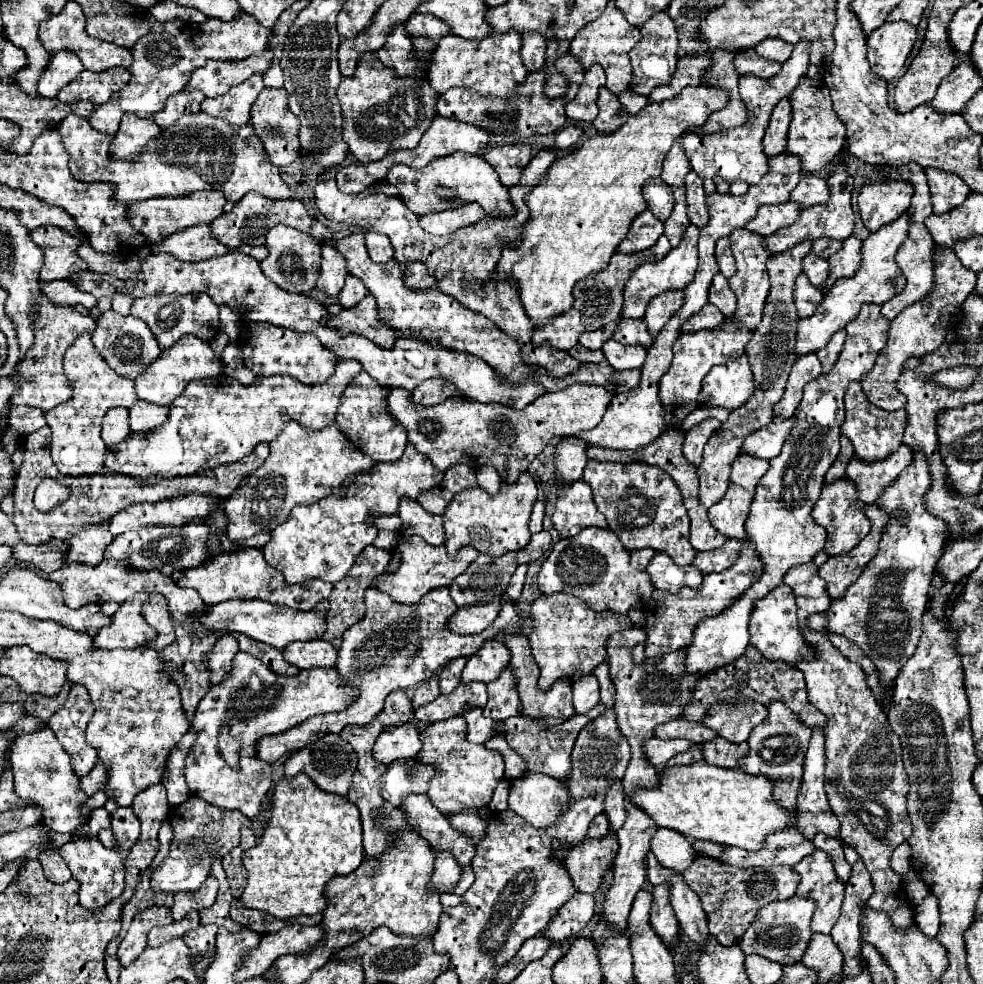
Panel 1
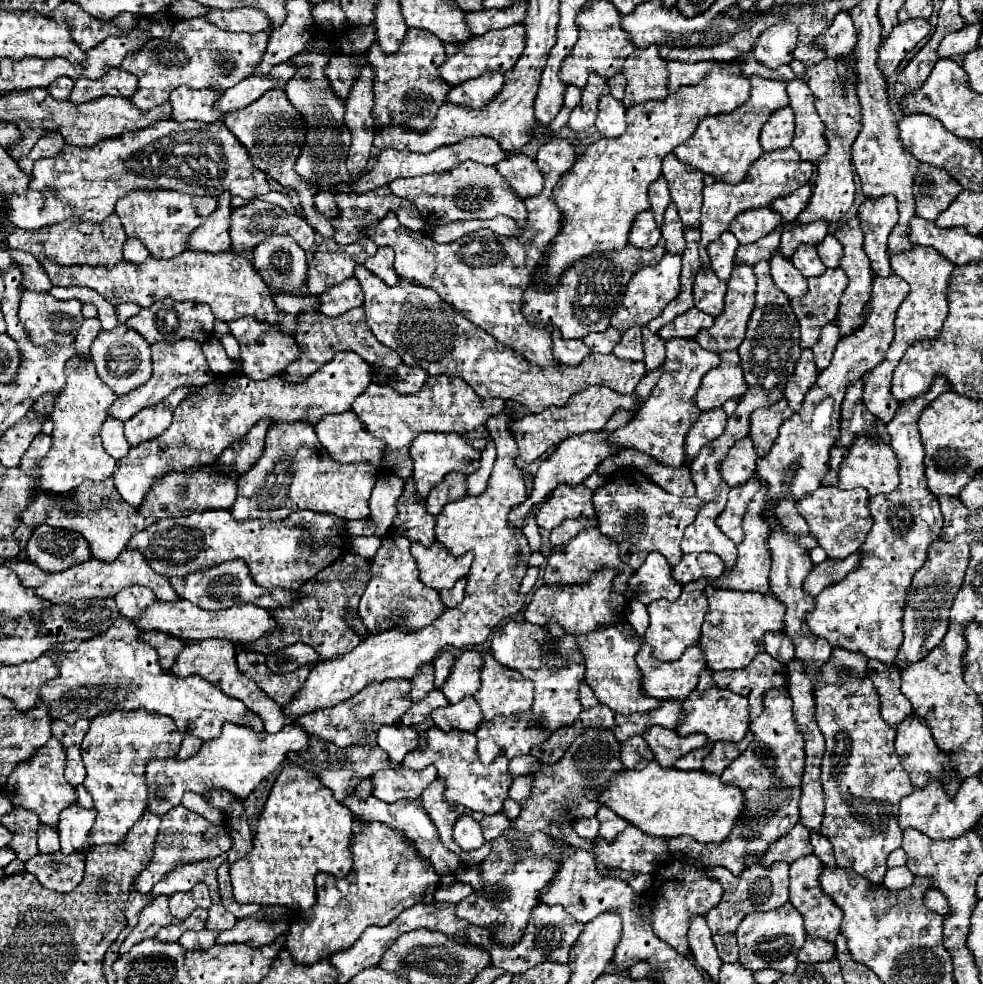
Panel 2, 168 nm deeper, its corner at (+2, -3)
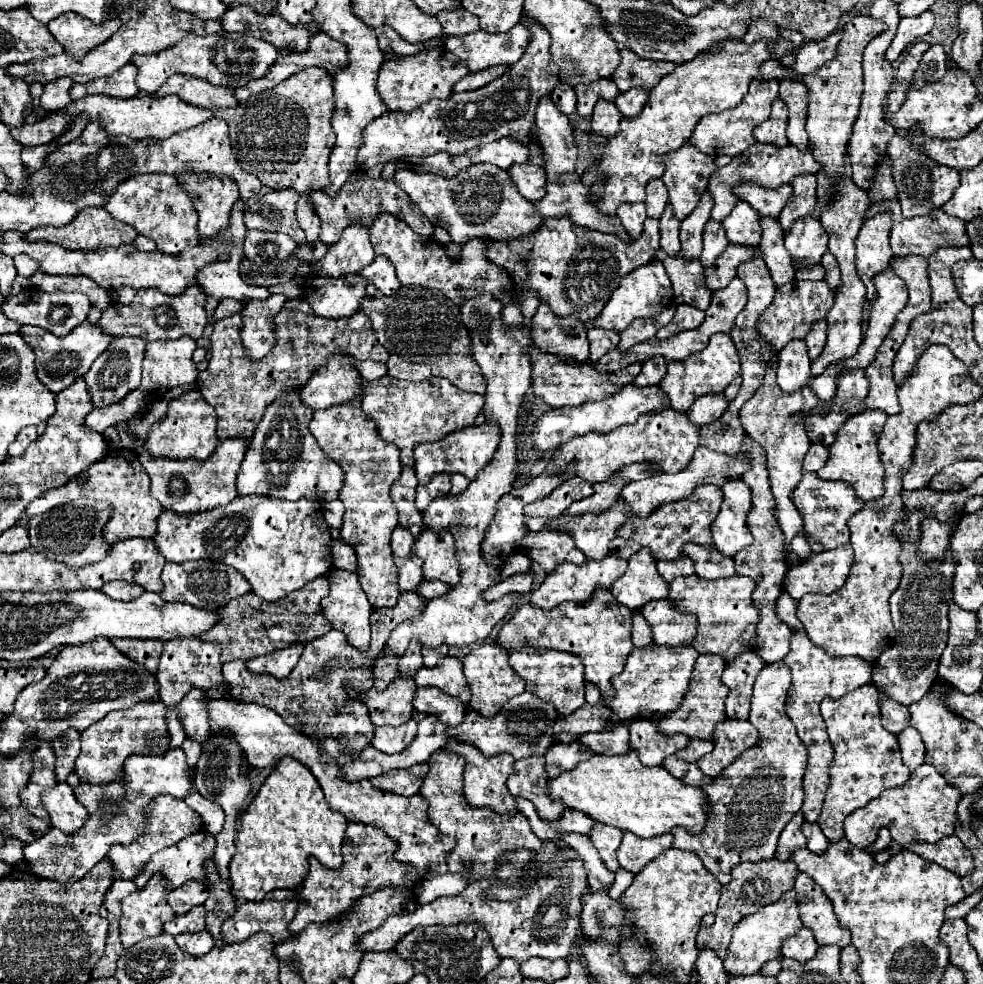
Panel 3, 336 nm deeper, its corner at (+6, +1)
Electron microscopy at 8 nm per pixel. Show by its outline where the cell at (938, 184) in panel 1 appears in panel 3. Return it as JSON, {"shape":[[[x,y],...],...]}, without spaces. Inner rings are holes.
{"shape":[[[895,135],[891,139],[887,147],[887,155],[893,161],[893,177],[895,177],[899,203],[903,207],[905,217],[927,215],[933,209],[943,207],[953,197],[953,191],[959,187],[959,171],[945,165],[935,165],[935,161],[931,161],[931,157],[927,157],[925,153],[913,151],[909,141],[901,135]]]}

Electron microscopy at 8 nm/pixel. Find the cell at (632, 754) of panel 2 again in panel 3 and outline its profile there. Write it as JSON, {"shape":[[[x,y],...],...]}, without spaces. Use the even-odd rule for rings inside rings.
{"shape":[[[623,725],[605,729],[605,731],[585,733],[583,737],[579,737],[579,741],[587,745],[593,753],[601,753],[601,755],[621,755],[631,751],[629,731]]]}

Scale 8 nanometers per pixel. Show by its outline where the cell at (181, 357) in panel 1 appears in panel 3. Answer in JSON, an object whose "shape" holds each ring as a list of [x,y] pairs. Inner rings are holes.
{"shape":[[[179,337],[179,339],[173,339],[173,341],[153,341],[153,343],[147,343],[145,359],[143,359],[143,381],[141,381],[139,389],[131,391],[127,397],[123,397],[123,401],[117,401],[115,405],[109,405],[107,409],[93,409],[87,415],[87,427],[103,433],[107,427],[117,425],[119,421],[131,419],[143,405],[149,405],[151,401],[159,399],[167,389],[193,385],[197,381],[197,377],[199,377],[197,363],[191,357],[195,347],[197,347],[197,343],[191,337]]]}

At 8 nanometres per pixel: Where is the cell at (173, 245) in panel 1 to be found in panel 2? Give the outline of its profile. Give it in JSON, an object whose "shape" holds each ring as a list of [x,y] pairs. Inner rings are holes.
{"shape":[[[221,193],[217,197],[217,209],[207,217],[207,221],[191,235],[189,249],[221,253],[231,249],[229,225],[231,225],[231,195]]]}

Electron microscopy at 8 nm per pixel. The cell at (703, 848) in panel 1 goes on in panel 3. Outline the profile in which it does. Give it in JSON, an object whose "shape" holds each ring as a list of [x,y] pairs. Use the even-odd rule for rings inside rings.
{"shape":[[[777,661],[775,665],[771,663],[771,665],[763,667],[763,673],[759,673],[757,679],[755,679],[751,713],[749,713],[749,723],[755,725],[757,731],[759,731],[757,745],[753,745],[751,749],[745,749],[727,769],[723,769],[723,773],[719,777],[715,777],[709,785],[703,787],[709,803],[713,805],[711,813],[709,813],[709,823],[703,829],[703,833],[689,835],[683,829],[671,831],[673,847],[695,853],[703,861],[705,869],[711,875],[715,875],[715,879],[721,885],[731,881],[729,873],[735,865],[745,863],[745,861],[757,863],[757,861],[775,857],[775,847],[777,847],[779,833],[785,829],[787,821],[797,811],[801,811],[801,805],[803,805],[801,781],[803,781],[803,773],[805,773],[805,765],[807,765],[807,749],[799,741],[799,737],[795,733],[795,725],[791,723],[791,719],[785,713],[785,699],[787,699],[789,685],[791,685],[791,673],[789,673],[789,669],[783,661]]]}

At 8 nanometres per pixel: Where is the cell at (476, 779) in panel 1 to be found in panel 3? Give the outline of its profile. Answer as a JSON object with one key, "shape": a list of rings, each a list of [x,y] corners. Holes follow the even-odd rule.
{"shape":[[[451,737],[451,741],[447,741],[447,745],[443,749],[451,751],[467,761],[465,771],[463,771],[463,797],[471,807],[489,807],[501,815],[517,813],[513,795],[507,791],[507,785],[505,785],[509,773],[513,771],[513,763],[515,763],[515,759],[511,755],[503,753],[503,755],[495,755],[495,757],[483,757],[483,753],[479,753],[479,749],[475,749],[475,745],[463,745],[463,741],[455,741],[455,737]]]}

